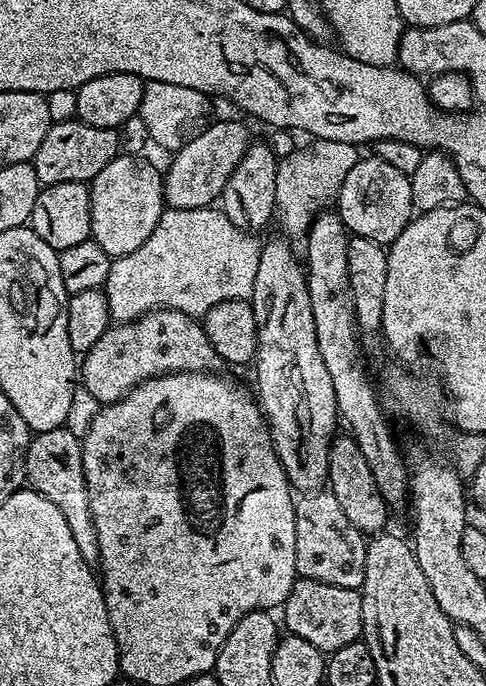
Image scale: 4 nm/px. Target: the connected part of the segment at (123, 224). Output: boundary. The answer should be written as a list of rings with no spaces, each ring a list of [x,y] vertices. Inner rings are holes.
[[[118,154],[90,182],[92,193],[92,234],[102,250],[110,257],[134,254],[146,238],[158,226],[165,210],[164,178],[161,169],[156,169],[140,156]]]

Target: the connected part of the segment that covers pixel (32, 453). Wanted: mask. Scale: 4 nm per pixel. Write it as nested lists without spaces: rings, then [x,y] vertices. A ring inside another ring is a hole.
[[[71,427],[55,428],[35,433],[29,439],[24,463],[24,478],[27,487],[42,494],[42,498],[50,498],[54,506],[58,506],[62,518],[70,526],[70,534],[82,550],[82,558],[93,566],[99,565],[98,530],[94,528],[94,518],[90,514],[90,494],[86,490],[86,474],[82,466],[82,440],[71,432]]]

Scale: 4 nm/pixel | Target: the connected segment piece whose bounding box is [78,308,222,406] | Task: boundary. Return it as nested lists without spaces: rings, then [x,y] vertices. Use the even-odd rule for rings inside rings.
[[[155,308],[153,312],[148,312],[145,316],[139,316],[136,320],[130,320],[127,322],[116,322],[109,326],[100,338],[93,344],[93,348],[82,356],[82,363],[78,368],[78,376],[82,381],[82,388],[89,392],[94,399],[97,400],[97,405],[103,406],[105,404],[113,404],[118,402],[126,394],[130,394],[130,390],[134,390],[142,382],[152,380],[156,376],[165,376],[171,372],[211,372],[217,371],[216,367],[221,367],[222,361],[220,355],[214,350],[214,346],[210,346],[210,338],[206,338],[206,330],[204,329],[203,323],[199,319],[182,314],[178,310],[173,308]]]

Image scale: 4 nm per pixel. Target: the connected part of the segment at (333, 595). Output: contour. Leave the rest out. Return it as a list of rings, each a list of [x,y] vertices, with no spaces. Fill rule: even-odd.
[[[297,579],[296,585],[290,590],[286,602],[282,605],[282,624],[288,627],[287,631],[298,638],[306,638],[310,646],[314,646],[319,652],[331,654],[338,651],[342,646],[350,646],[361,639],[363,630],[362,622],[362,598],[359,591],[354,588],[342,586],[330,586],[326,582],[317,580]]]

